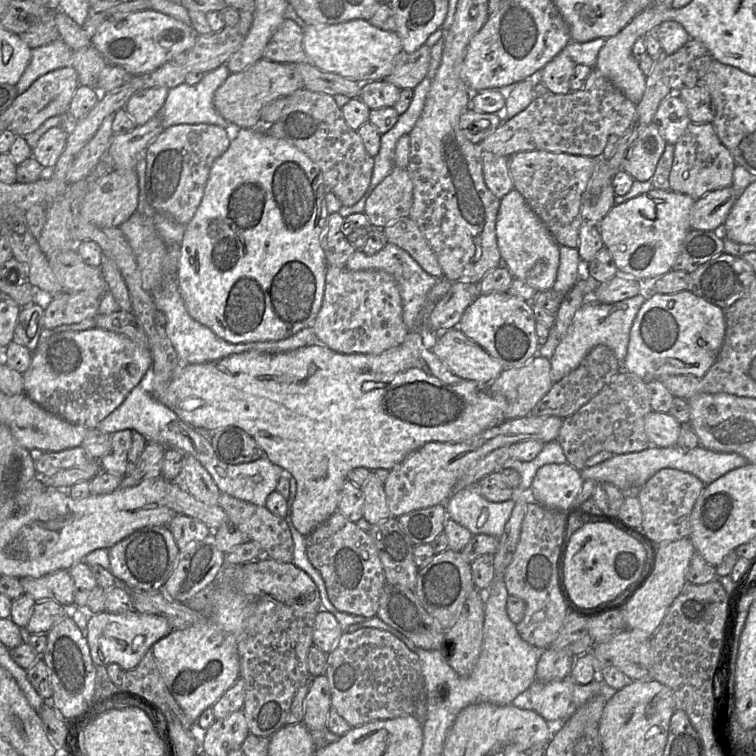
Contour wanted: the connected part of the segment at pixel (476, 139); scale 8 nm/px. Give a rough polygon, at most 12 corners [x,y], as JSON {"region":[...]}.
{"region":[[466,109],[462,134],[479,144],[502,123],[497,113]]}

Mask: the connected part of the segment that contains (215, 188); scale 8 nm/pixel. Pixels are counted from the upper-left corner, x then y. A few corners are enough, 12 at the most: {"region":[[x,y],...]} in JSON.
{"region":[[240,128],[180,243],[190,316],[230,343],[312,327],[318,165]]}

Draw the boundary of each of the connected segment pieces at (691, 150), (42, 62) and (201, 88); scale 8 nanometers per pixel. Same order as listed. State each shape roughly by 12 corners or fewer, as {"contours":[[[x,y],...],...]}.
{"contours":[[[712,122],[674,144],[670,190],[697,200],[732,186],[736,163]],[[59,37],[32,49],[15,85],[20,94],[42,75],[71,66],[73,50]],[[225,64],[195,85],[169,89],[159,113],[164,128],[229,122],[213,98],[229,76]]]}

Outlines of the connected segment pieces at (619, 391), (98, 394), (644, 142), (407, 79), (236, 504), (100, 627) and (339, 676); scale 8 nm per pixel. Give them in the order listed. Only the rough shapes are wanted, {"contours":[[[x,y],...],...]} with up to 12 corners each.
{"contours":[[[621,370],[563,419],[556,441],[581,471],[599,452],[651,447],[647,382]],[[96,326],[38,341],[23,389],[93,429],[151,366]],[[650,123],[629,148],[622,169],[653,177],[667,142]],[[431,47],[401,51],[384,79],[414,89],[428,76]],[[221,493],[229,522],[265,557],[292,562],[284,518],[265,506]],[[136,610],[89,617],[86,639],[96,666],[135,668],[172,631]],[[376,628],[327,656],[332,708],[353,728],[413,715],[417,654]]]}

